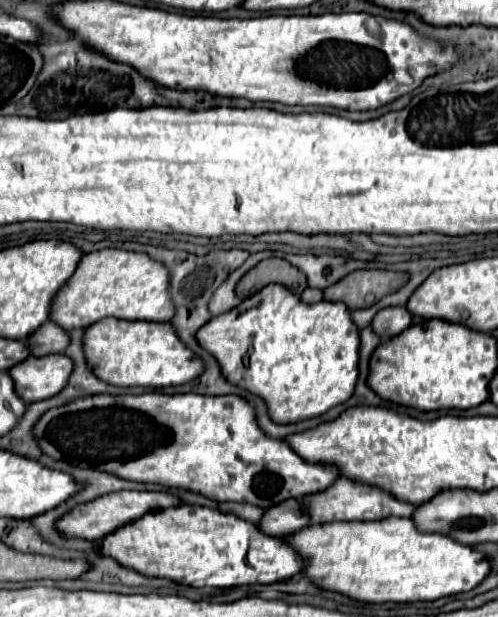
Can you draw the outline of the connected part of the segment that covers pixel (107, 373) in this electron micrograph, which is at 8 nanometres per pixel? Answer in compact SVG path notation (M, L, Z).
M104 318L102 322L94 322L94 326L88 326L84 330L84 356L88 360L90 370L94 370L94 376L98 376L106 384L114 386L148 386L148 388L166 388L166 386L178 386L186 384L192 378L200 376L204 370L202 360L198 360L176 336L174 328L166 324L154 324L154 322L130 322L130 320L118 320L118 318Z

